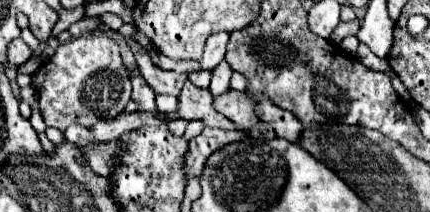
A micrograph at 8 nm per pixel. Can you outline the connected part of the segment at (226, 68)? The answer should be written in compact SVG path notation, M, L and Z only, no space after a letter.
M223 60L216 69L212 70L210 93L212 93L214 97L218 97L218 95L222 95L224 91L228 91L230 89L232 73L232 68L228 65L226 60Z

